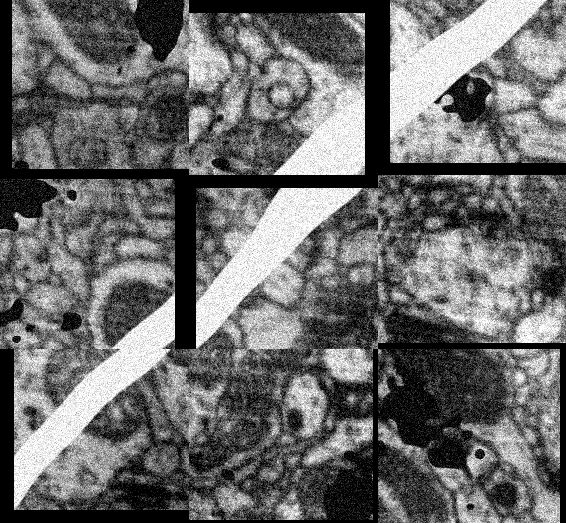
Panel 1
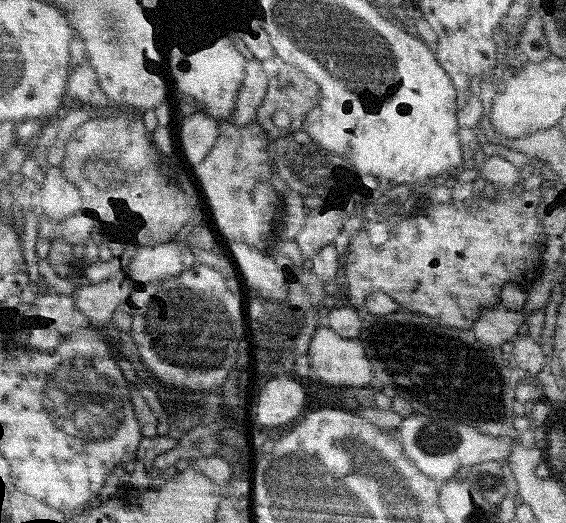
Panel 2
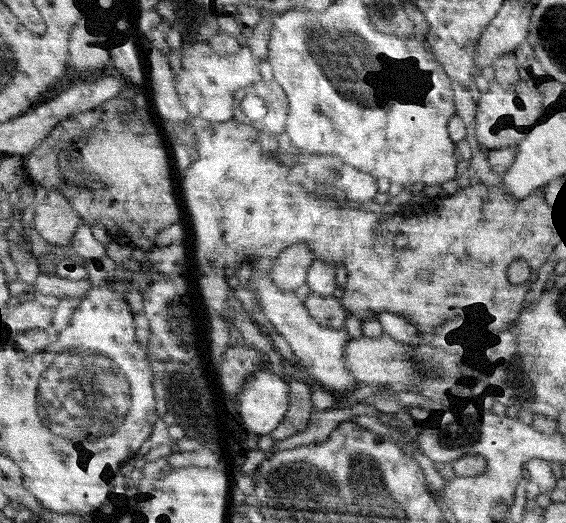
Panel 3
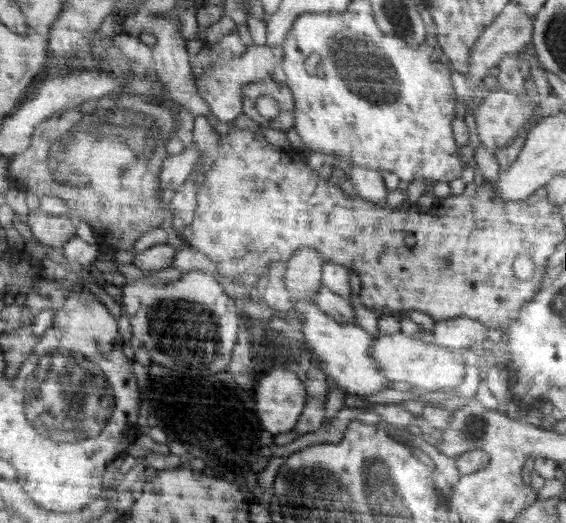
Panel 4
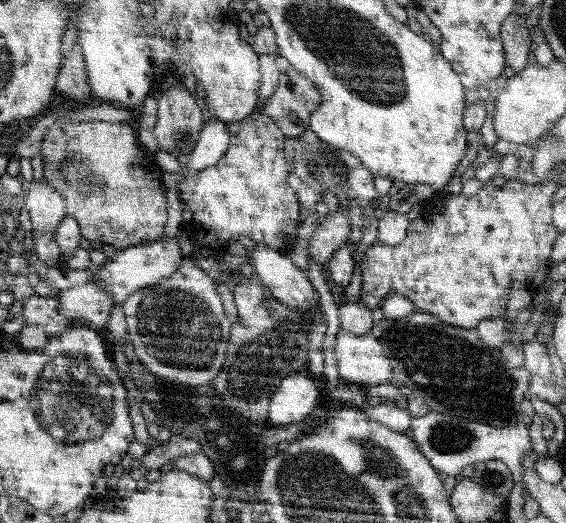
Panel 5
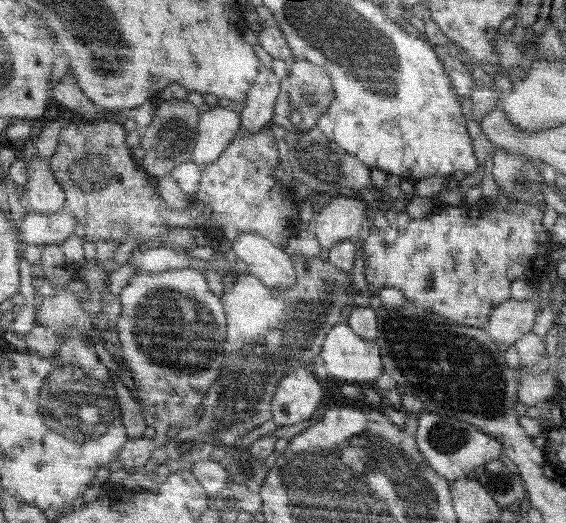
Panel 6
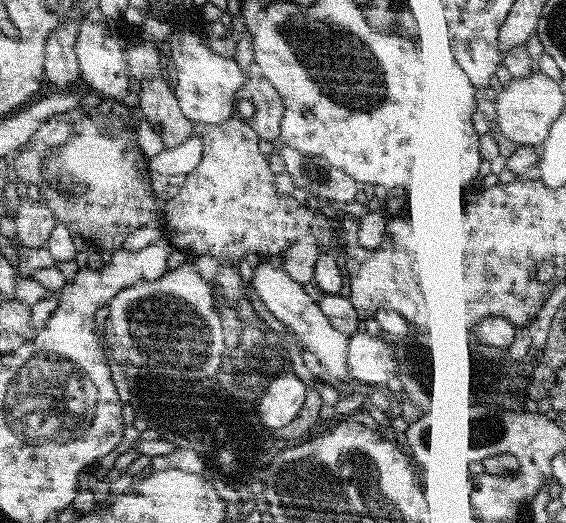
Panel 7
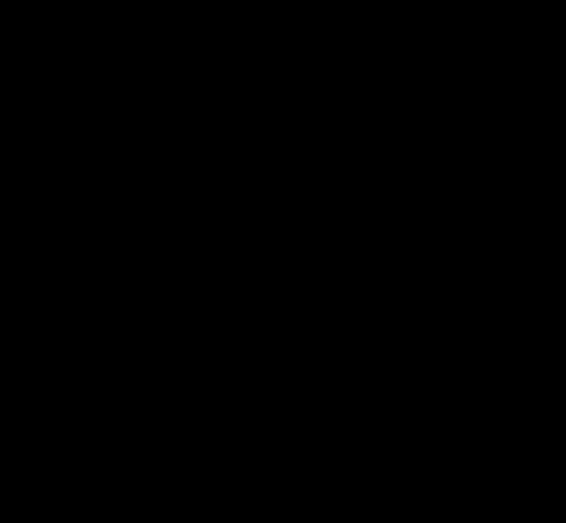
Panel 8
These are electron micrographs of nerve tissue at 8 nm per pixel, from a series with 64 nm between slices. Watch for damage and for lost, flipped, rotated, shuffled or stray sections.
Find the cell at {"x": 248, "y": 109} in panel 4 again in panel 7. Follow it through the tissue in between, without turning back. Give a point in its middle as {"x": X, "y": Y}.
{"x": 269, "y": 104}

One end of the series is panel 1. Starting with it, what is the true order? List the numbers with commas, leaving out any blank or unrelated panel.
1, 6, 2, 5, 7, 3, 4

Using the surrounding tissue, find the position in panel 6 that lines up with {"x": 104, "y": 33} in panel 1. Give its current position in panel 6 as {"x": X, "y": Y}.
{"x": 109, "y": 55}

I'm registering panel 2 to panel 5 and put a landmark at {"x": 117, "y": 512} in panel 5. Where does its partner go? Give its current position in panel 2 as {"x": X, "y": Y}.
{"x": 129, "y": 510}

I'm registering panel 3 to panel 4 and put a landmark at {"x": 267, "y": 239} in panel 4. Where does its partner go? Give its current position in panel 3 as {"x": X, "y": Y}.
{"x": 246, "y": 242}

